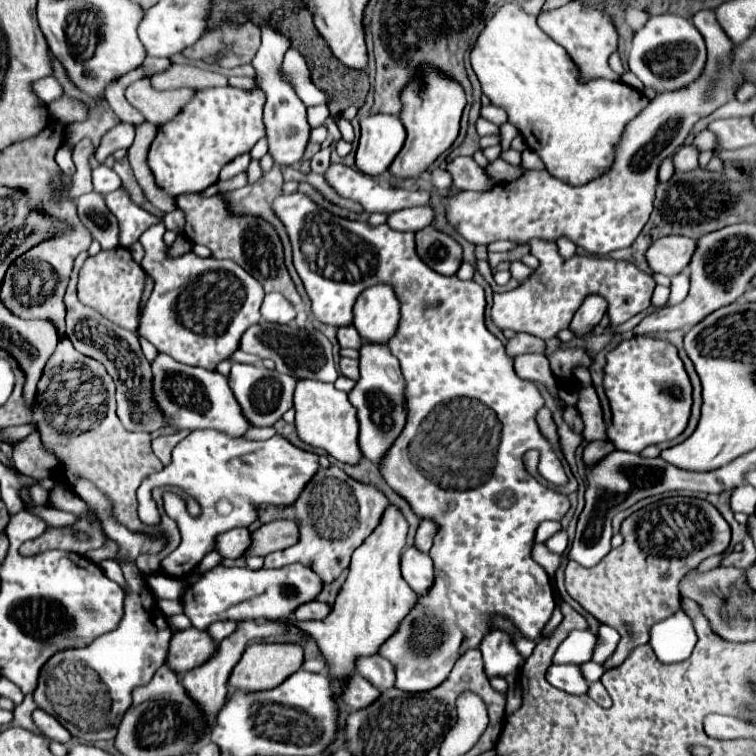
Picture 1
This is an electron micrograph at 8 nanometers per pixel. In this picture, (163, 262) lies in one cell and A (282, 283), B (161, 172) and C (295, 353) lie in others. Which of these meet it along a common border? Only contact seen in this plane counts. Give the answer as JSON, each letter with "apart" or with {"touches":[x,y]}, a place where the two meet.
{"A":{"touches":[242,268]},"B":"apart","C":{"touches":[244,332]}}

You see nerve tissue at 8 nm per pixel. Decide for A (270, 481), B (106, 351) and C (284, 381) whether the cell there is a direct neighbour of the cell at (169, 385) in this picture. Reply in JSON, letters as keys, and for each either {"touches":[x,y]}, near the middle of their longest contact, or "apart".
{"A":{"touches":[219,431]},"B":{"touches":[153,400]},"C":{"touches":[237,401]}}

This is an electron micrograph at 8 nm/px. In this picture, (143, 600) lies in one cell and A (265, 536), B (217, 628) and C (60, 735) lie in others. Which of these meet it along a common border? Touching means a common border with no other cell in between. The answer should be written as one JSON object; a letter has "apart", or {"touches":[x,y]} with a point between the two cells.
{"A":"apart","B":"apart","C":{"touches":[58,722]}}

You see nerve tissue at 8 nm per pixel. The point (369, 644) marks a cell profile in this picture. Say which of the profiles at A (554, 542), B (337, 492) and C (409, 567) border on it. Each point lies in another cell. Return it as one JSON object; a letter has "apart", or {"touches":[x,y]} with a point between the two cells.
{"A":"apart","B":{"touches":[367,536]},"C":{"touches":[404,578]}}

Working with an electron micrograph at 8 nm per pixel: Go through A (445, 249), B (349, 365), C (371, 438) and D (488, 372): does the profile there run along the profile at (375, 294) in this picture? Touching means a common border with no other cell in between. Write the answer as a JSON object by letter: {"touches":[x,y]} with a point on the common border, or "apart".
{"A":"apart","B":"apart","C":{"touches":[375,342]},"D":{"touches":[396,298]}}

